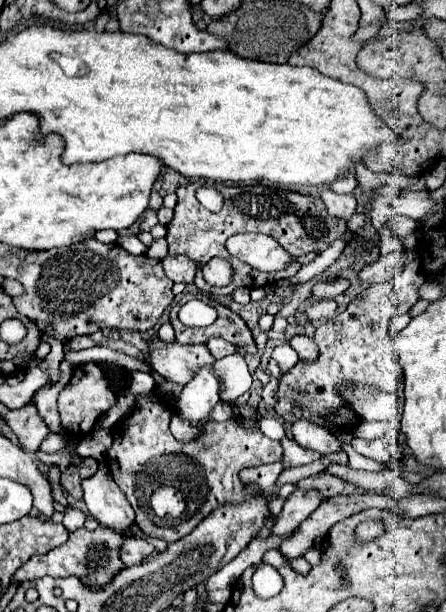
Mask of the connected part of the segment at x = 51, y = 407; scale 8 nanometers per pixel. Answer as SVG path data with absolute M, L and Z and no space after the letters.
M66 360L60 364L61 376L57 383L46 384L34 394L34 400L39 415L42 417L50 432L61 433L65 431L60 422L57 410L57 398L60 391L69 383L73 374L74 366Z

